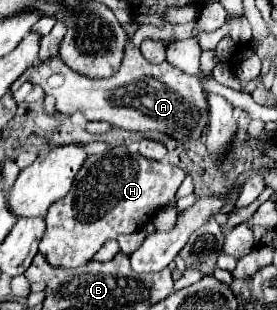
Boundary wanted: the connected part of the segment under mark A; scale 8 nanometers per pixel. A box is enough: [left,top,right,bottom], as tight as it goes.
[17,45,207,141]

